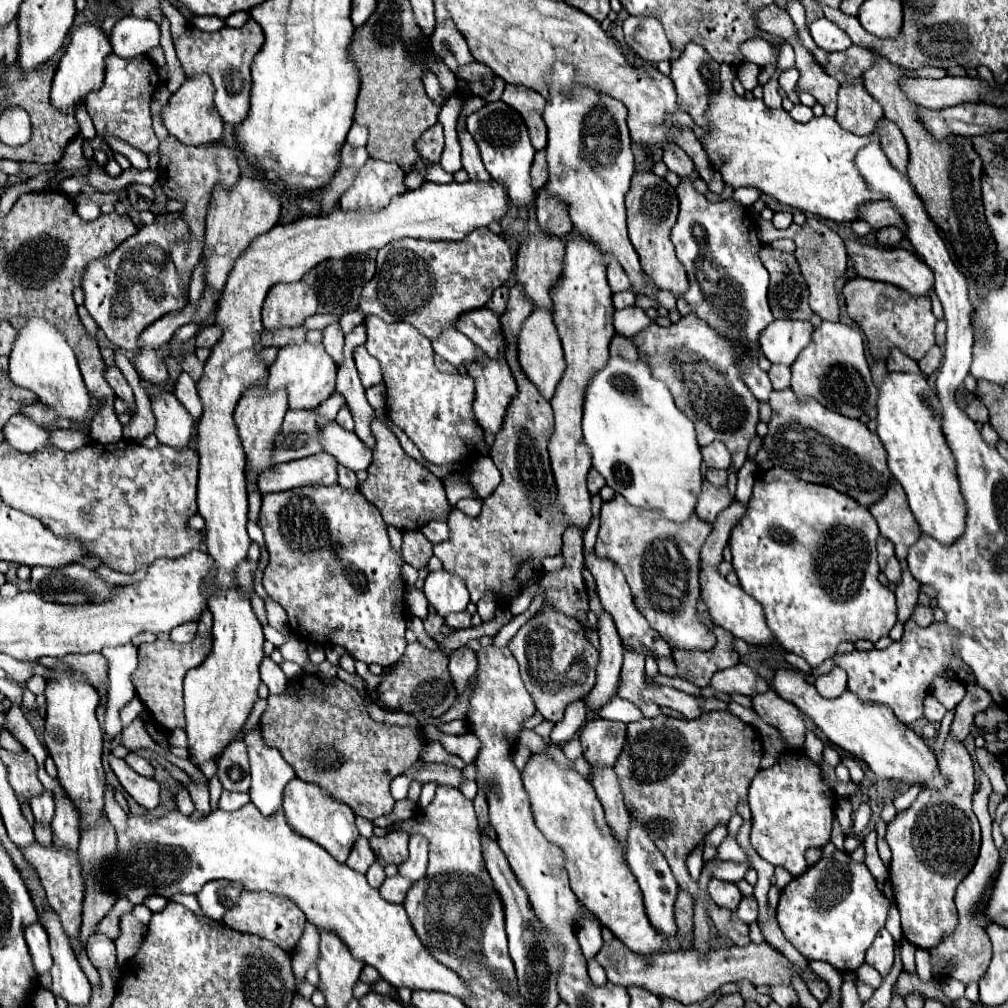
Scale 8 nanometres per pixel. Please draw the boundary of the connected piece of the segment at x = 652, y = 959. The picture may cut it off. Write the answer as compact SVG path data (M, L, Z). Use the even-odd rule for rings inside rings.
M613 938L611 942L603 944L603 948L597 952L595 960L603 966L607 972L607 980L621 986L639 986L645 988L657 996L667 996L685 1004L701 1004L707 998L711 998L717 988L721 988L727 982L739 982L749 980L753 986L761 984L791 984L789 968L781 964L777 950L773 950L769 944L753 944L753 946L731 946L731 948L715 948L709 950L705 956L701 956L697 950L677 950L677 952L655 952L655 954L635 954L629 950L621 940Z

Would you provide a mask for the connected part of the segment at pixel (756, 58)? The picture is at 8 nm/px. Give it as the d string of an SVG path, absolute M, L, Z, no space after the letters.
M751 38L741 46L741 54L745 54L745 62L753 62L759 68L765 68L767 64L777 64L777 52L771 46L771 42L763 38Z

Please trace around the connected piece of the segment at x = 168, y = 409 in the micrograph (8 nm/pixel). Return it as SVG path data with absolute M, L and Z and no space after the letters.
M161 394L157 398L151 398L151 406L157 420L157 440L171 448L185 450L195 434L197 424L185 410L185 406L173 394Z

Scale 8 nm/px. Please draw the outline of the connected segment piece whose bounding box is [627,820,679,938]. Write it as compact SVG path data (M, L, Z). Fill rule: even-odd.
M631 820L631 828L629 828L629 850L627 850L627 864L631 868L631 872L635 874L643 898L645 898L645 910L647 916L651 920L651 924L665 936L665 938L673 938L677 934L677 924L673 918L673 908L675 908L675 898L679 892L677 880L671 874L671 868L665 860L665 856L657 850L657 846L647 838L647 834ZM631 852L631 858L629 858Z

